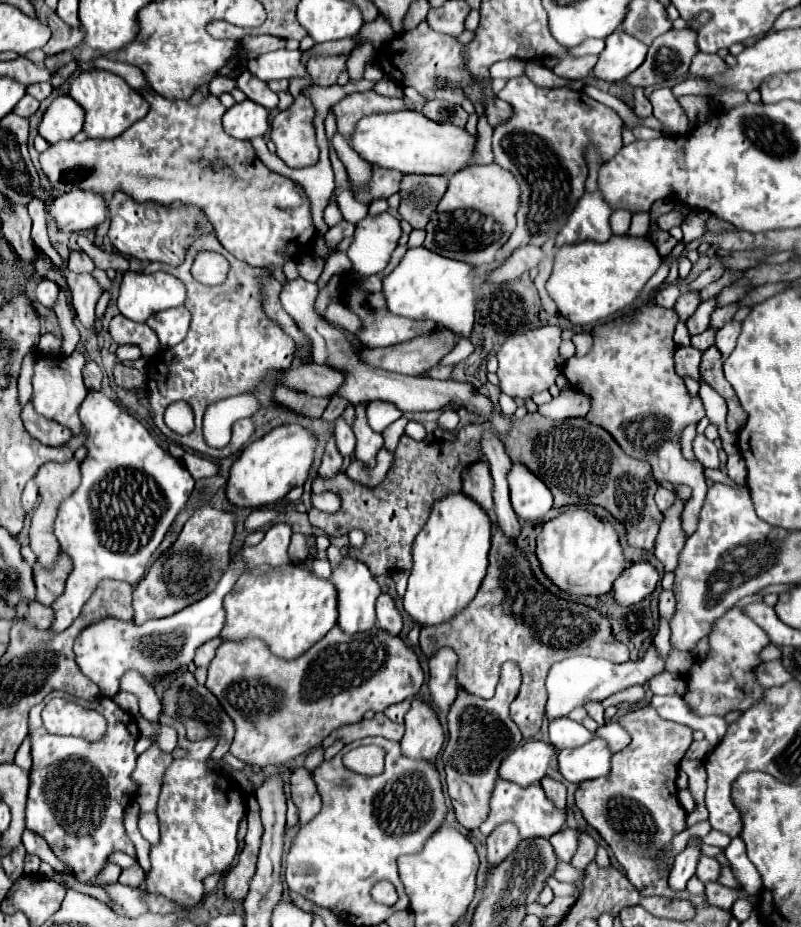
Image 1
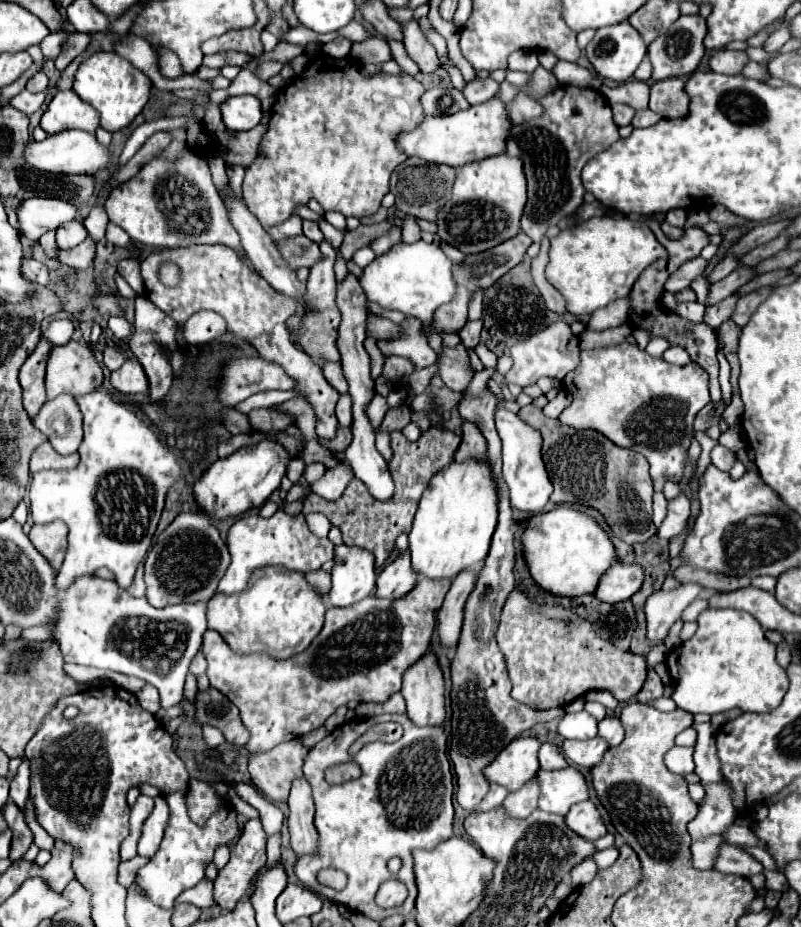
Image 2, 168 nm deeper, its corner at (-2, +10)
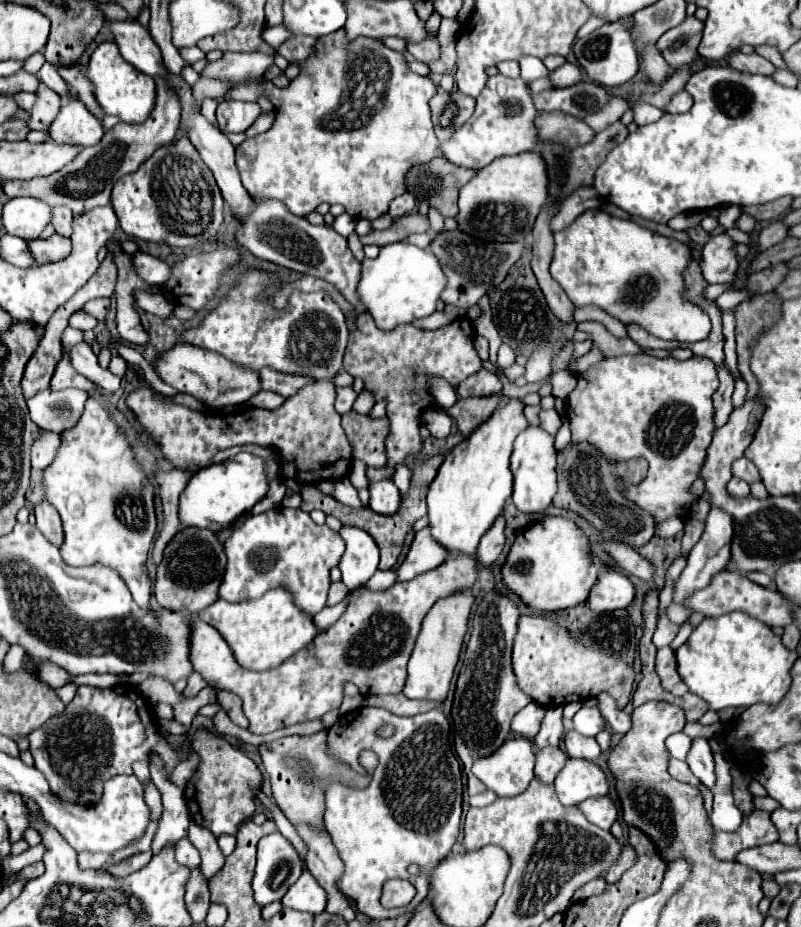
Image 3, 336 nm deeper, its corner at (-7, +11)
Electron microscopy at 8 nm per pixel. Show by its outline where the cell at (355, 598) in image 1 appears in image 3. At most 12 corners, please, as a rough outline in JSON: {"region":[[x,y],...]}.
{"region":[[343,527],[339,569],[349,591],[377,571],[379,547],[363,529]]}

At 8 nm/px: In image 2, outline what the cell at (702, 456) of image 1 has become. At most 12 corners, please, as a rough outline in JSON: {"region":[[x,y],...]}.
{"region":[[718,444],[712,450],[712,464],[728,472],[736,462],[734,452]]}

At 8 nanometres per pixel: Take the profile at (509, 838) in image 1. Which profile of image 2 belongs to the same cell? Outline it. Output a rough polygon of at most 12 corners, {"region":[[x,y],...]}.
{"region":[[534,776],[506,796],[510,816],[526,818],[538,808],[540,784]]}

